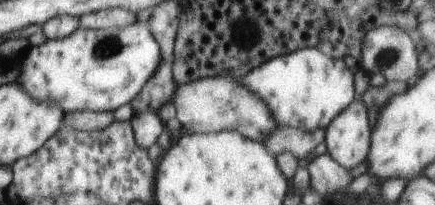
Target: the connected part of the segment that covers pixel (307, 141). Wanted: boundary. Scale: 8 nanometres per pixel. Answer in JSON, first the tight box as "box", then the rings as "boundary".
{"box":[265,126,325,160],"boundary":[[[278,126],[267,135],[265,141],[271,154],[291,153],[301,160],[313,153],[313,149],[319,143],[325,141],[323,133],[325,133],[324,129],[315,129],[311,133],[311,131],[293,129],[293,127]]]}

